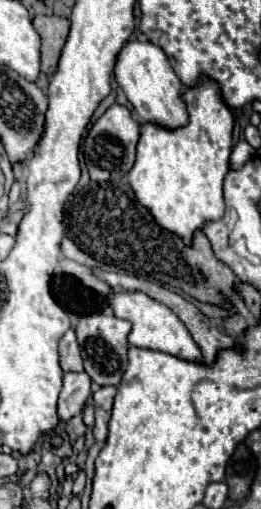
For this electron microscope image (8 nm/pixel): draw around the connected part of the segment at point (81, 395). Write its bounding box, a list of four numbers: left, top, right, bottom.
[58,372,90,424]

